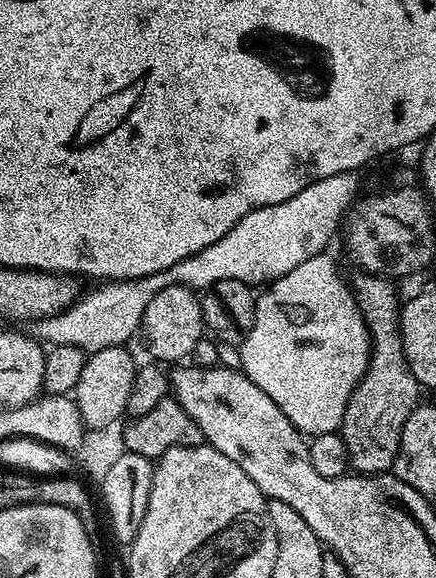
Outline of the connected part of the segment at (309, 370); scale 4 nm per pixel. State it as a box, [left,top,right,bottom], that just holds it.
[237,251,371,437]

